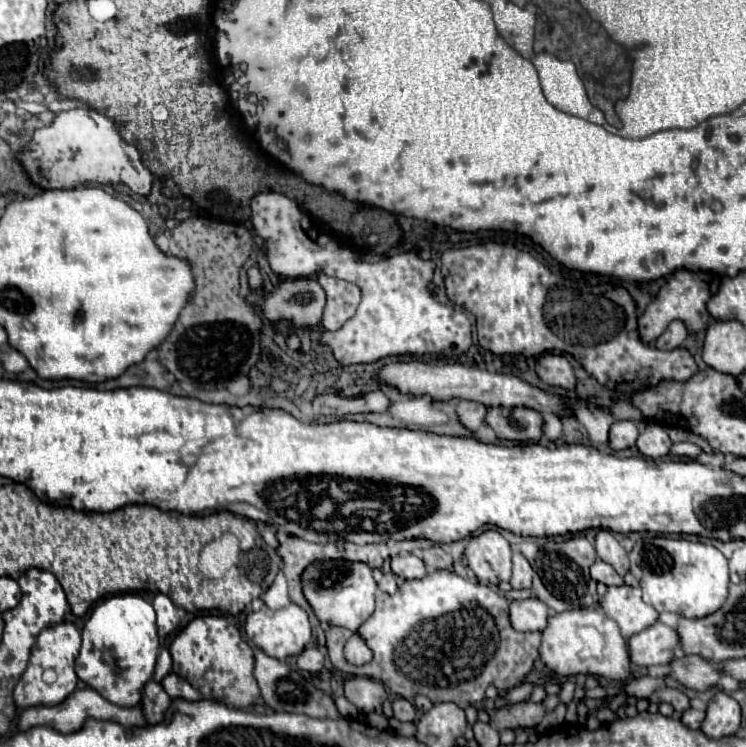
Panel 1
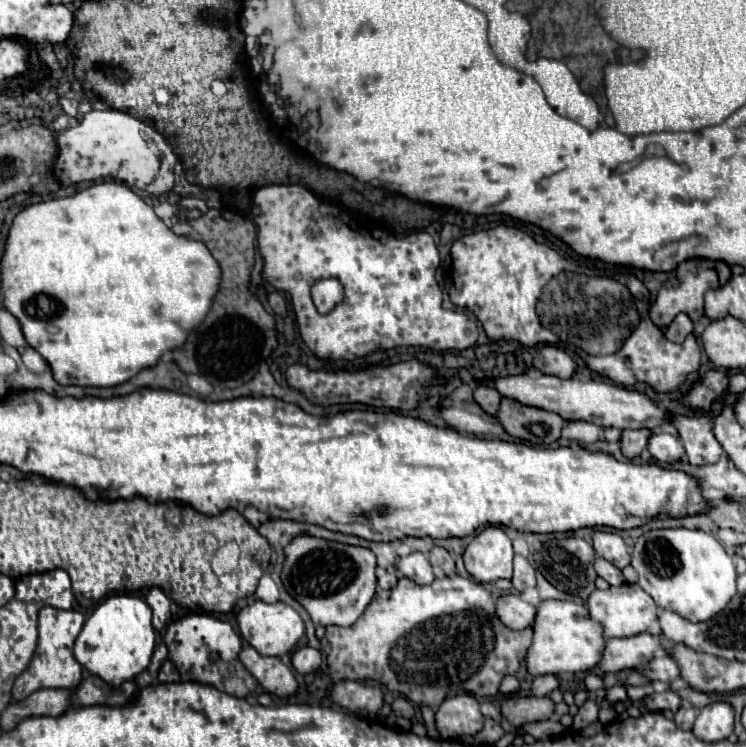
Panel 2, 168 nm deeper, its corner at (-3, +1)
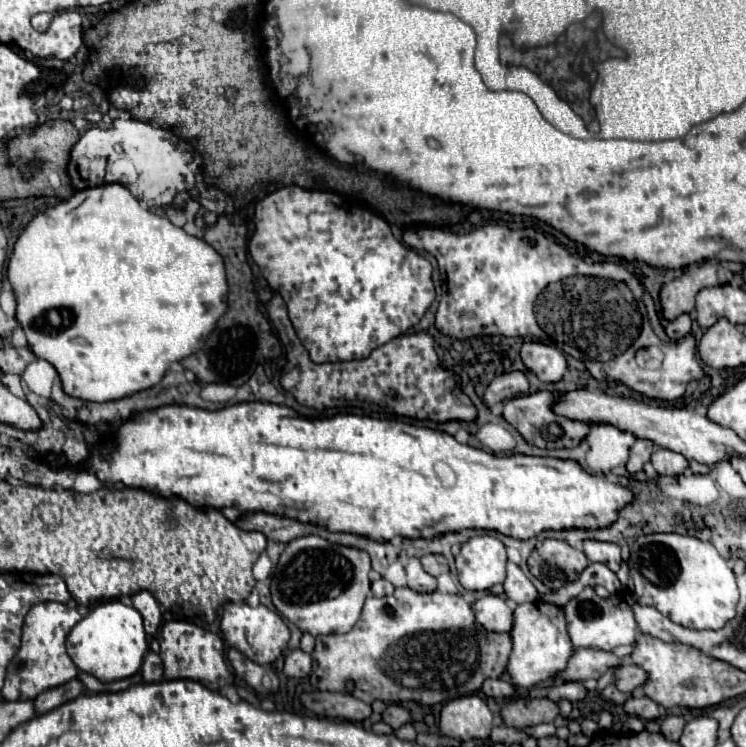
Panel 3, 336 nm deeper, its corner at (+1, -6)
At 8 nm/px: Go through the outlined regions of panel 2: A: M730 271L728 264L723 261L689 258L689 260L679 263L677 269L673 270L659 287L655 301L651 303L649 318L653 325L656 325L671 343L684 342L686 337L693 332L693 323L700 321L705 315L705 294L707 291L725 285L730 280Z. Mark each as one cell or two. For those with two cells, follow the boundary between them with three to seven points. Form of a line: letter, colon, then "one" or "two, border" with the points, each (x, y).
A: two, border (693, 322), (683, 312), (680, 312), (662, 331)

